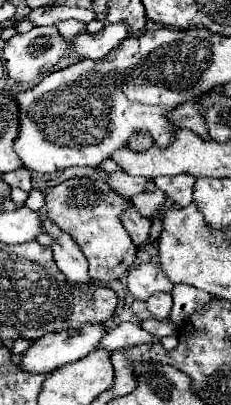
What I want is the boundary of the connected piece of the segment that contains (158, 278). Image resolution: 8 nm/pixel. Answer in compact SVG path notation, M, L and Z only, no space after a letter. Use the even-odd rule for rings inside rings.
M155 263L135 265L127 275L127 287L135 295L135 299L141 301L145 301L147 297L159 291L167 291L167 293L173 291L173 283L165 277L161 267Z

